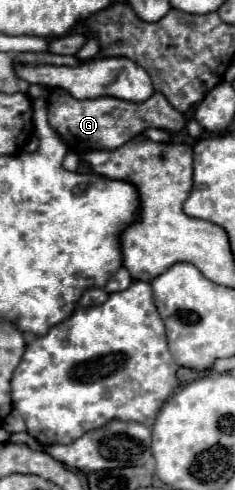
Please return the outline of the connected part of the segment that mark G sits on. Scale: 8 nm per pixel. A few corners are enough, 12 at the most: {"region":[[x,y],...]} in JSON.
{"region":[[162,93],[142,103],[48,95],[48,123],[74,153],[114,151],[184,115]]}

